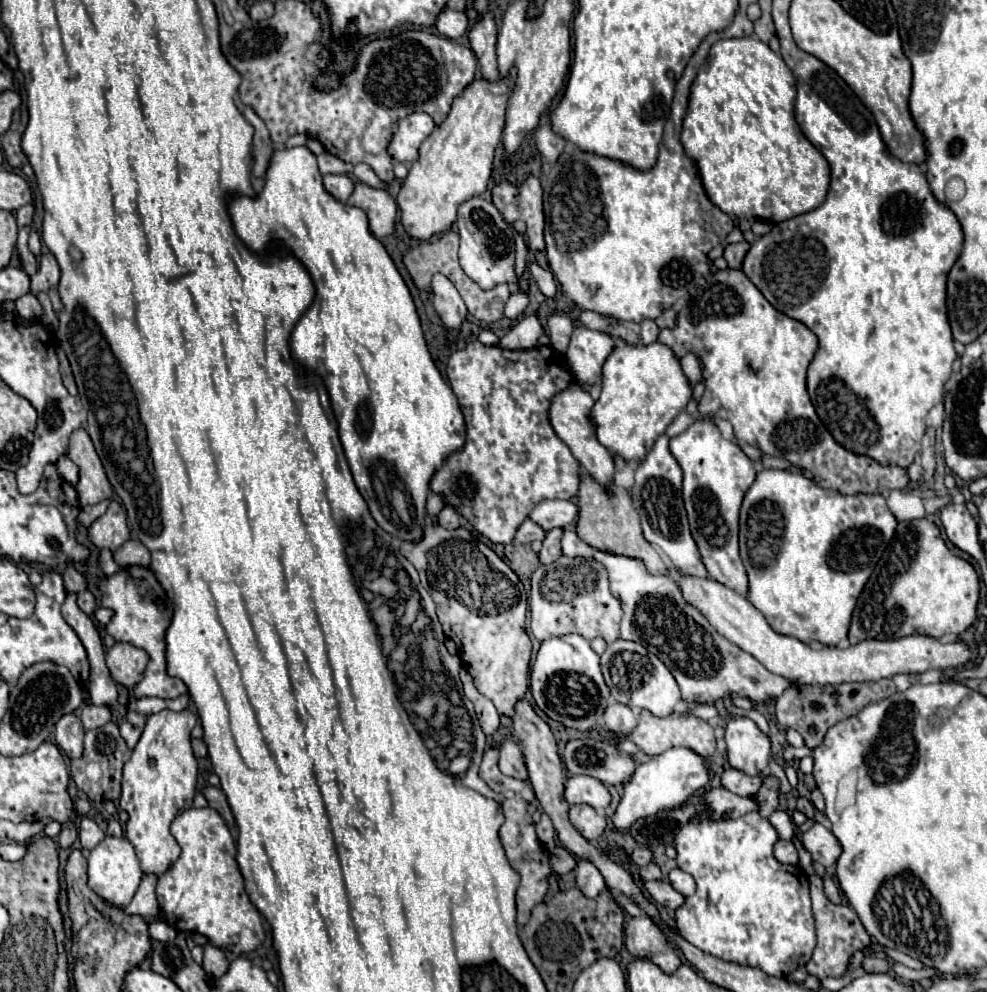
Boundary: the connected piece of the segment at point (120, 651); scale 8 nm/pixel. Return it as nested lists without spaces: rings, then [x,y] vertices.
[[[117,642],[107,650],[107,668],[111,678],[125,688],[133,688],[141,680],[147,662],[149,654],[133,644]]]

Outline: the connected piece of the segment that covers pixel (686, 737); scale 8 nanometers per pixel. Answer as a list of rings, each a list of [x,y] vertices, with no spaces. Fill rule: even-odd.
[[[643,710],[641,716],[639,716],[637,726],[633,728],[633,732],[627,738],[633,740],[649,756],[657,756],[657,754],[661,754],[661,752],[665,752],[669,748],[675,748],[675,746],[693,748],[697,754],[701,754],[705,758],[709,758],[715,752],[713,728],[705,720],[701,720],[701,718],[693,716],[693,714],[677,714],[677,712],[673,712],[667,718],[657,718],[651,712]]]

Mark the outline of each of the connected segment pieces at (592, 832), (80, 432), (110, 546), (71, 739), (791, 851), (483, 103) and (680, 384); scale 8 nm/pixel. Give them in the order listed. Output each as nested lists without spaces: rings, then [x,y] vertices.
[[[575,804],[575,806],[571,806],[569,820],[579,830],[579,834],[585,840],[589,840],[589,842],[597,840],[603,834],[605,826],[607,826],[605,816],[599,814],[595,808],[589,808],[587,804]]]
[[[77,428],[71,434],[67,456],[79,466],[79,482],[75,490],[79,494],[81,506],[99,504],[101,500],[109,500],[113,496],[113,488],[85,428]]]
[[[111,500],[107,512],[91,524],[89,536],[97,548],[107,548],[111,552],[117,550],[125,540],[131,538],[125,508],[117,500]]]
[[[65,714],[55,724],[55,742],[71,758],[77,760],[83,754],[83,724],[75,714]]]
[[[777,840],[775,844],[775,856],[781,864],[797,864],[799,862],[799,854],[797,848],[793,846],[793,842],[787,840]]]
[[[509,78],[487,82],[475,80],[465,92],[455,98],[447,120],[433,130],[419,150],[419,160],[411,164],[407,178],[395,198],[401,212],[401,224],[409,238],[427,242],[435,234],[447,232],[457,216],[457,208],[487,190],[495,150],[501,142],[501,134],[507,118],[507,92]]]
[[[623,344],[613,348],[603,366],[601,396],[591,418],[597,426],[599,442],[625,460],[643,460],[655,440],[681,414],[691,400],[689,380],[681,370],[675,352],[661,344]]]

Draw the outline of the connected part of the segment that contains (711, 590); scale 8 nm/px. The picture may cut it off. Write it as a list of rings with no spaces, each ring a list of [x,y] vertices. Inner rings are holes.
[[[679,576],[679,586],[683,596],[699,608],[713,628],[721,632],[727,640],[737,644],[747,654],[755,656],[769,672],[787,678],[793,684],[841,684],[841,682],[869,682],[881,678],[893,678],[897,674],[921,674],[933,668],[957,668],[971,660],[971,648],[961,642],[939,642],[937,638],[925,634],[913,634],[899,640],[863,640],[845,650],[833,646],[811,648],[809,644],[775,632],[765,616],[743,596],[729,592],[723,584],[715,580],[689,580],[689,576]]]

